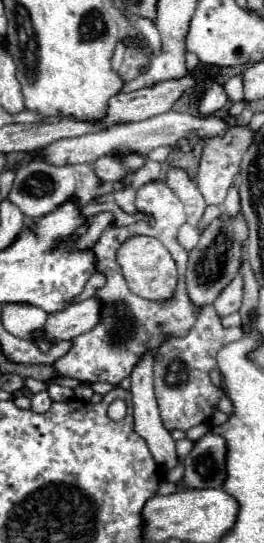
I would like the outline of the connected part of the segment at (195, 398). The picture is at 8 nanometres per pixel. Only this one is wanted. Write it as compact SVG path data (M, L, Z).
M202 306L196 324L184 338L170 338L158 348L154 356L154 392L162 422L168 430L178 428L186 432L188 428L210 420L212 408L216 408L216 402L224 390L212 386L208 372L216 368L216 352L228 342L240 338L240 328L222 328L220 316L214 312L214 308Z

